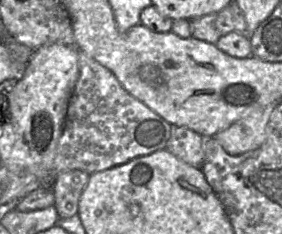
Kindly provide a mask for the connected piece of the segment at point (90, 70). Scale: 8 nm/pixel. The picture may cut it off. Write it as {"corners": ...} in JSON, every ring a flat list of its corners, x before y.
{"corners":[[80,51,79,77,70,98,54,158,56,175,81,170,89,175,166,148,173,126,128,93,115,75]]}

